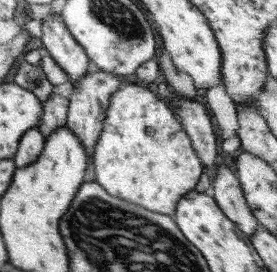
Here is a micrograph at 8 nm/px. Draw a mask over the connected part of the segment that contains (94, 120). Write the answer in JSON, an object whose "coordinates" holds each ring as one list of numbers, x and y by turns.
{"coordinates":[[90,67,87,74,83,74,81,80,71,82,66,112,66,126,73,132,73,136,79,140,79,144,85,148,85,154,89,156,87,167,85,167,85,182,94,181,93,166,91,166,93,146,95,146,97,136,99,136,99,132,101,132,101,120,105,118,105,110,107,110,107,104,109,104,109,96,112,96,113,92,117,90,117,86,119,86,118,76,101,72,101,70,93,69,92,67]]}

